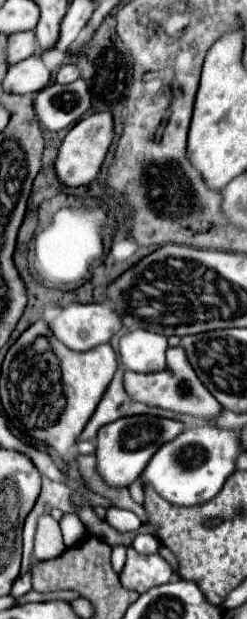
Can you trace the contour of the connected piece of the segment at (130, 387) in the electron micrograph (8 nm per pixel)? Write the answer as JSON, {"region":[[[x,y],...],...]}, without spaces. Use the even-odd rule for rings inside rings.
{"region":[[[169,347],[167,349],[167,367],[159,373],[143,375],[143,373],[125,371],[123,387],[125,387],[127,395],[131,395],[131,399],[135,399],[137,403],[147,403],[149,407],[161,407],[161,409],[169,409],[175,413],[195,415],[195,417],[201,417],[207,421],[213,421],[223,411],[223,407],[215,401],[215,397],[203,387],[203,383],[195,375],[193,367],[187,361],[183,347]]]}

